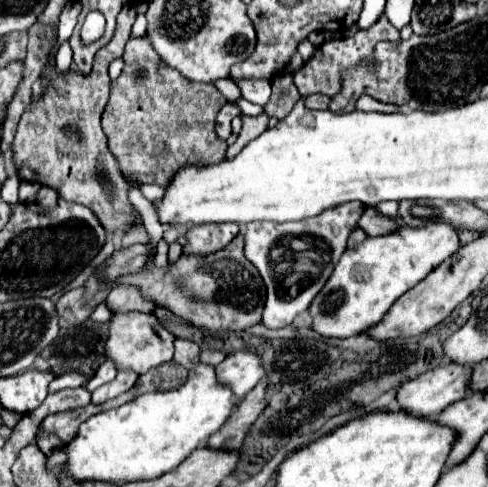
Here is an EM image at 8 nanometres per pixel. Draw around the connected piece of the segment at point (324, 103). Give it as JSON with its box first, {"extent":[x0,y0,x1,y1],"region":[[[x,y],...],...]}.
{"extent":[306,94,330,110],"region":[[[312,94],[306,98],[306,106],[312,110],[328,110],[330,106],[330,98],[322,96],[322,94]]]}

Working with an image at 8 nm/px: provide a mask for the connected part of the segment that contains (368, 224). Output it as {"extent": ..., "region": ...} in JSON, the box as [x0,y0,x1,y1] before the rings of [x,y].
{"extent":[358,208,400,236],"region":[[[366,208],[362,218],[360,218],[360,224],[358,224],[368,236],[386,236],[386,234],[392,234],[400,228],[400,218],[394,216],[384,216],[380,214],[376,208]]]}

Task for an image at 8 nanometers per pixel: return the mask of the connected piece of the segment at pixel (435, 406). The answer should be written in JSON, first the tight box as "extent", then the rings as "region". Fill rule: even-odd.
{"extent":[396,364,470,418],"region":[[[444,364],[444,366],[438,366],[430,372],[424,372],[424,376],[418,376],[416,380],[404,382],[398,388],[396,402],[398,402],[400,410],[410,414],[410,416],[420,416],[420,418],[430,418],[432,416],[434,418],[446,406],[450,406],[452,402],[466,396],[468,380],[470,380],[470,368],[464,368],[464,366],[458,366],[458,364]]]}

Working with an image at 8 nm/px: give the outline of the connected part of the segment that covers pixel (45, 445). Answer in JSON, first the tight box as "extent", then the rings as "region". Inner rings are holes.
{"extent":[38,436,62,456],"region":[[[42,436],[42,438],[38,440],[38,446],[40,446],[40,450],[42,450],[46,456],[50,456],[52,452],[56,452],[56,450],[62,448],[62,442],[60,442],[56,436]]]}

